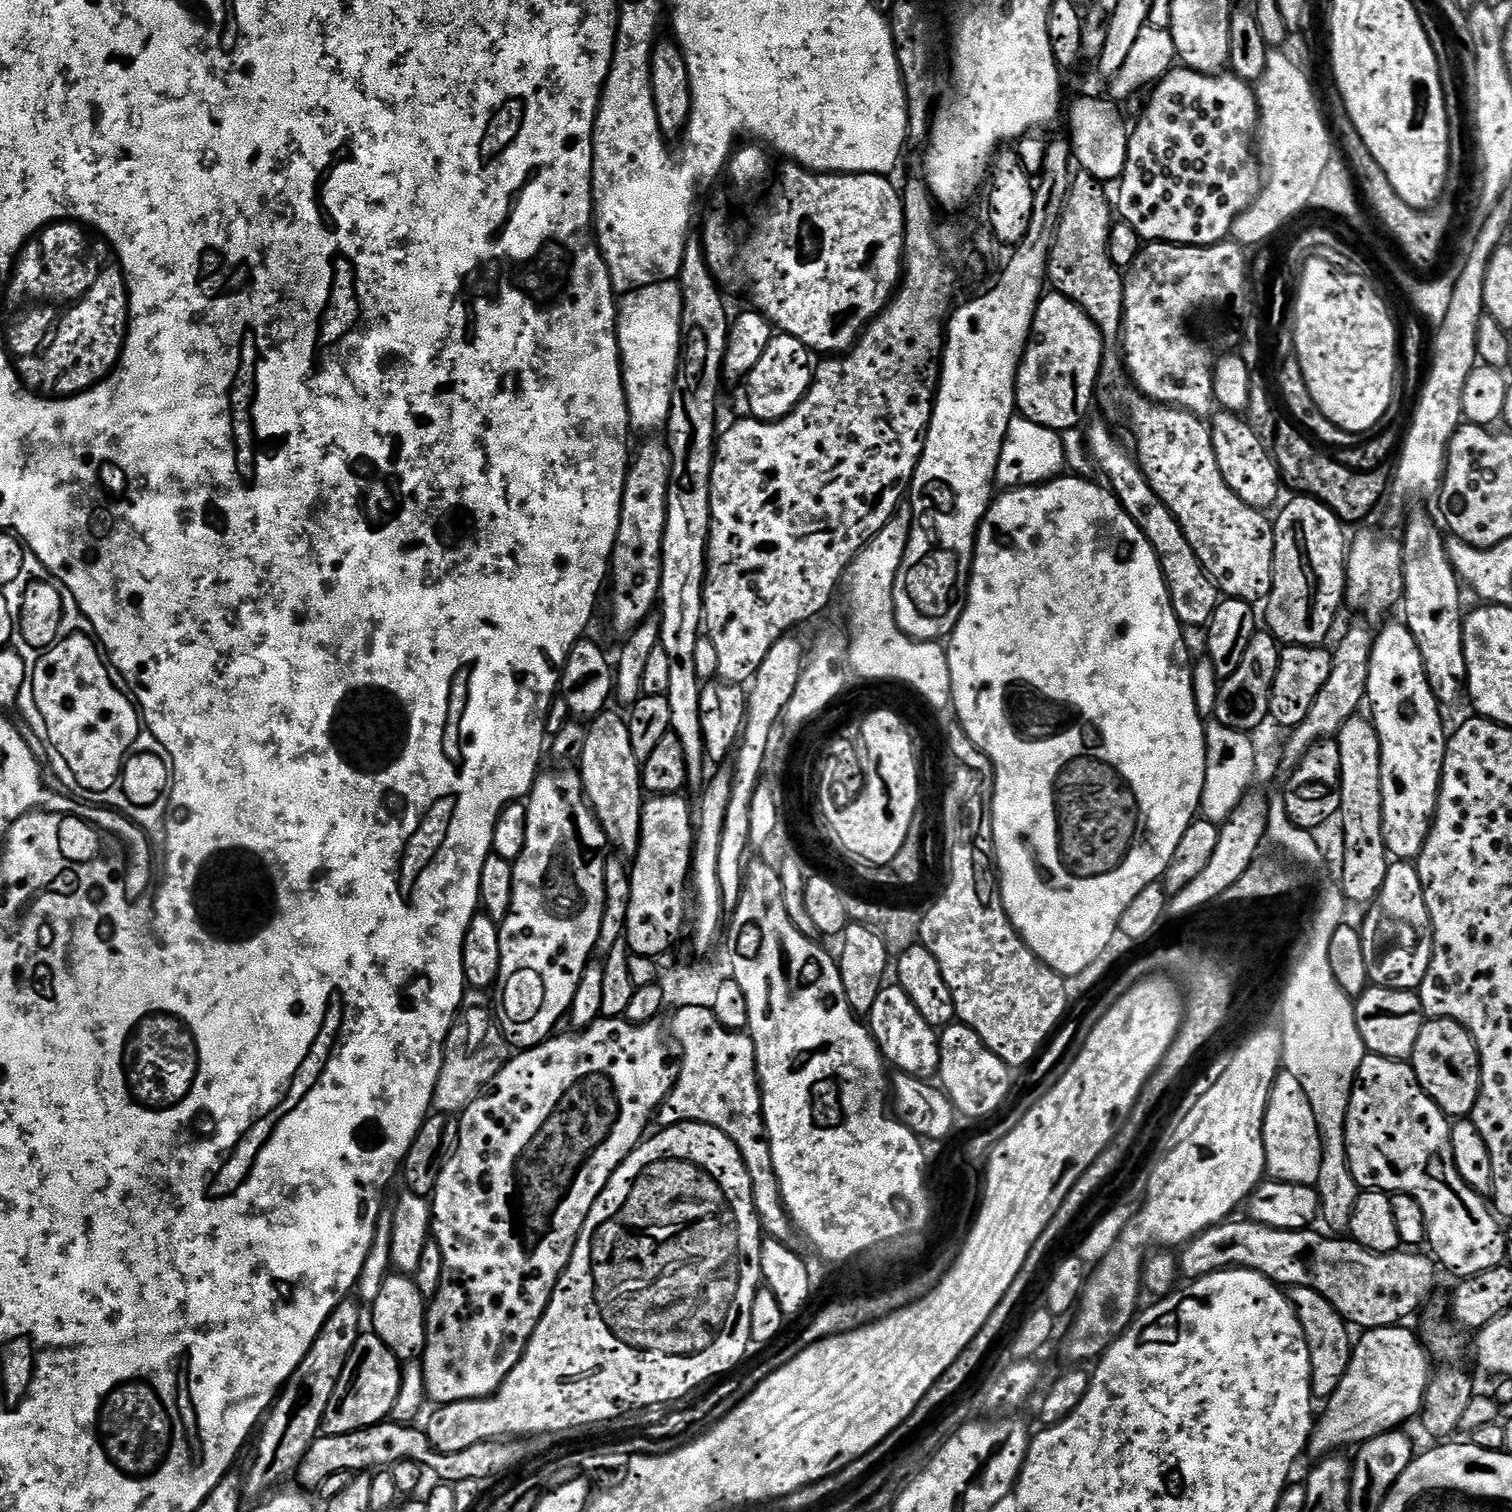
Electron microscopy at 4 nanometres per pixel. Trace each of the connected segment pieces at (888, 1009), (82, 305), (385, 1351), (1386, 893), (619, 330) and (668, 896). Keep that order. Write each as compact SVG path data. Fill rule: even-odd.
M899 983L890 984L881 989L874 1001L873 1008L866 1015L868 1030L876 1039L881 1056L895 1071L931 1081L940 1071L940 1038L937 1029L932 1028L930 1022L926 1022L926 1018L922 1018L922 1014L918 1014L918 1006L914 1006L914 1002L910 1002L910 994L906 994L906 990L902 990Z
M111 255L102 256L94 280L80 294L64 298L64 304L54 304L58 302L58 298L40 296L40 300L32 299L28 288L23 288L20 292L30 306L16 306L12 310L11 316L16 319L16 324L12 324L12 344L8 351L16 373L20 375L28 391L45 398L77 396L79 392L87 392L99 380L107 378L120 360L128 320L128 290L124 285L124 276Z
M362 1332L354 1350L343 1367L327 1403L321 1431L326 1436L357 1432L359 1429L383 1423L397 1400L401 1379L401 1363L373 1332Z
M1407 860L1389 863L1386 882L1382 882L1382 890L1365 912L1368 913L1359 930L1369 981L1378 988L1416 992L1426 978L1426 970L1430 970L1432 923L1415 863Z
M667 280L666 282L658 282L651 284L645 288L636 288L633 292L623 293L618 300L618 311L616 314L616 341L620 347L620 367L624 370L624 393L626 394L626 402L628 403L628 423L633 429L636 428L640 432L652 432L648 434L656 434L656 431L663 429L668 422L670 414L670 406L672 405L672 387L676 381L676 371L678 370L678 362L680 361L680 335L682 334L682 290L676 280Z
M649 795L641 806L640 847L632 861L632 877L628 880L628 909L624 912L624 936L629 949L642 956L660 958L663 952L672 948L672 943L680 936L684 924L684 880L689 879L693 861L694 824L688 821L684 809L685 797Z

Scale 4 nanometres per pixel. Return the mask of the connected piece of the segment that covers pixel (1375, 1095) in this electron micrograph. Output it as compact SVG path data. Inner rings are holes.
M1365 1055L1358 1066L1346 1114L1346 1154L1354 1182L1358 1182L1361 1190L1406 1194L1414 1198L1414 1202L1418 1202L1426 1214L1426 1244L1432 1247L1431 1255L1441 1269L1449 1268L1456 1278L1465 1278L1503 1265L1509 1237L1500 1229L1501 1221L1489 1201L1473 1190L1462 1174L1458 1174L1458 1166L1454 1166L1454 1150L1450 1146L1451 1133L1449 1117L1424 1093L1411 1063Z

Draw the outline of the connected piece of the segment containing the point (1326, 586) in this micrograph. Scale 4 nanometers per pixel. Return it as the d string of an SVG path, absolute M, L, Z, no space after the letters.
M1296 494L1296 497L1285 506L1280 512L1280 517L1275 517L1274 527L1274 570L1272 571L1272 593L1268 595L1266 607L1268 607L1268 624L1267 631L1271 632L1281 645L1287 646L1297 644L1298 646L1310 646L1311 648L1323 645L1324 639L1332 632L1332 627L1336 624L1336 615L1345 605L1344 589L1346 587L1346 536L1344 540L1345 525L1335 516L1330 509L1324 505L1321 500L1315 500L1312 496Z

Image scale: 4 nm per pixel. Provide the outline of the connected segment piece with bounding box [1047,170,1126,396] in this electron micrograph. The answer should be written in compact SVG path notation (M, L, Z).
M1077 171L1068 188L1068 200L1052 248L1048 251L1047 283L1051 291L1061 292L1073 300L1080 309L1100 328L1104 339L1104 361L1100 363L1099 387L1112 396L1116 387L1126 380L1122 359L1122 333L1124 331L1124 276L1111 258L1109 240L1114 227L1114 204L1104 193L1105 185L1094 179L1089 172Z

